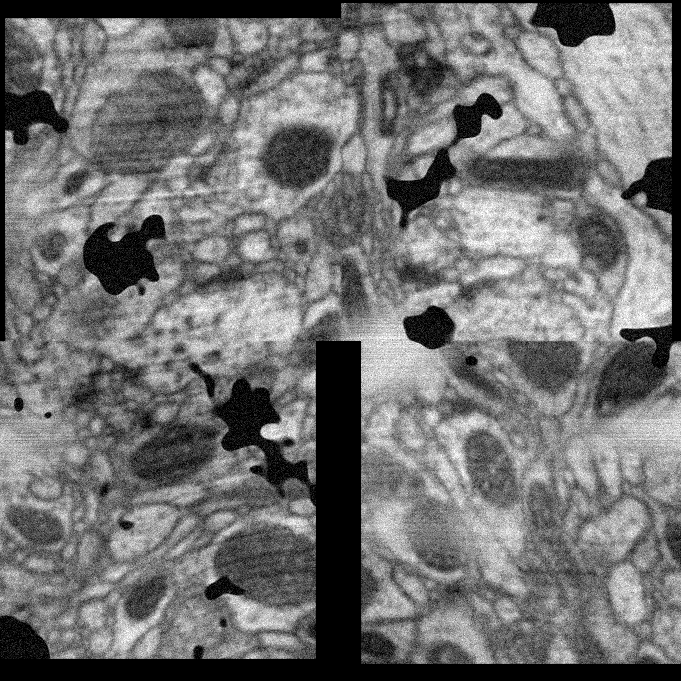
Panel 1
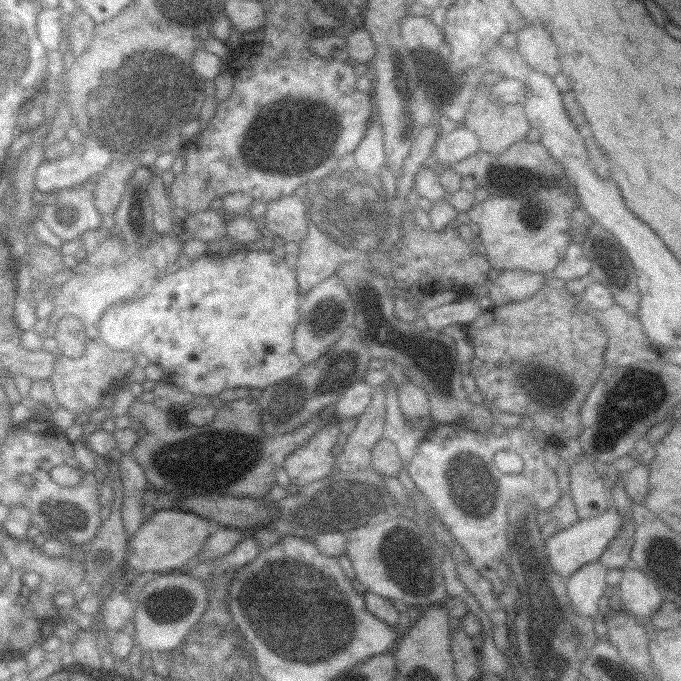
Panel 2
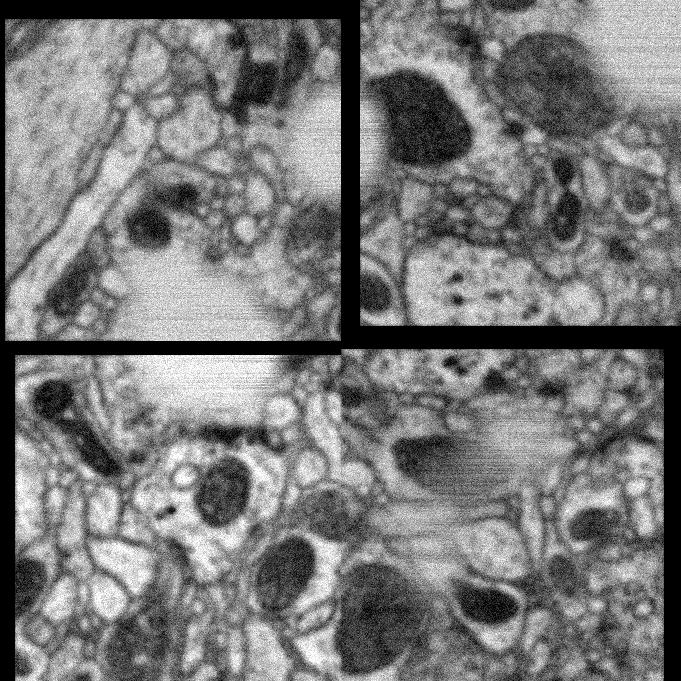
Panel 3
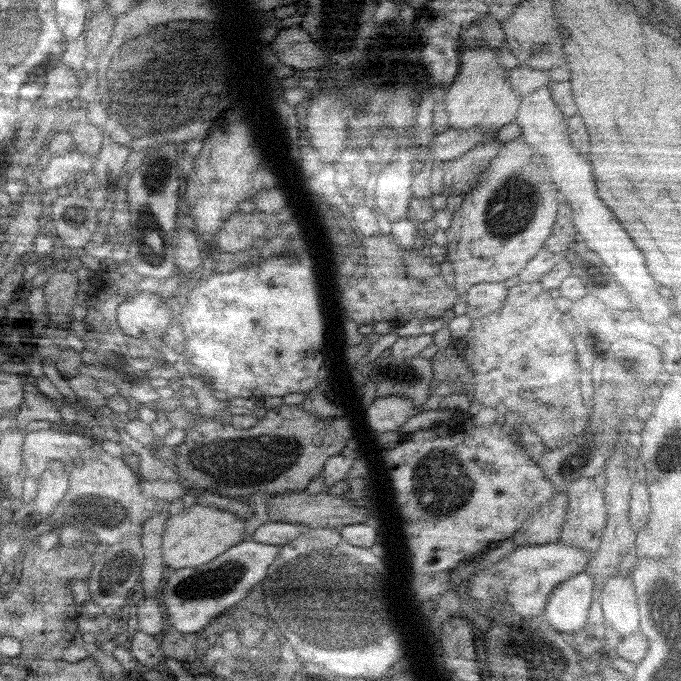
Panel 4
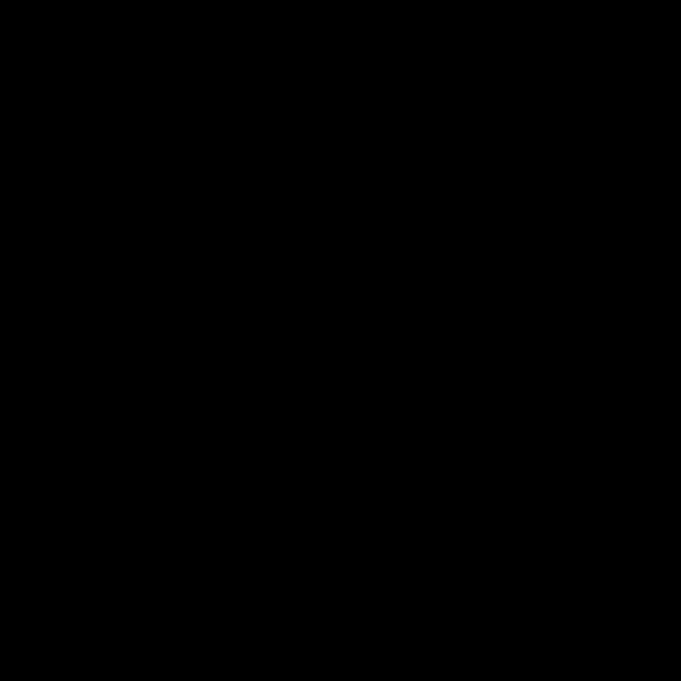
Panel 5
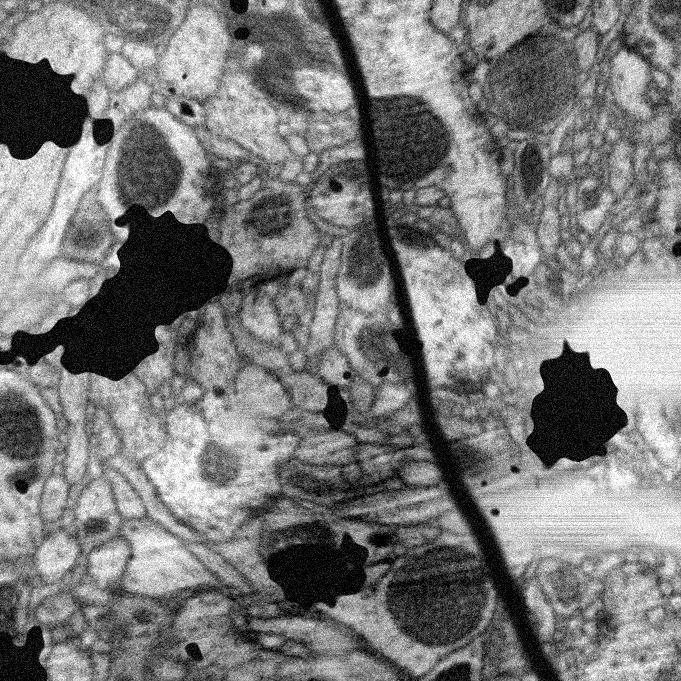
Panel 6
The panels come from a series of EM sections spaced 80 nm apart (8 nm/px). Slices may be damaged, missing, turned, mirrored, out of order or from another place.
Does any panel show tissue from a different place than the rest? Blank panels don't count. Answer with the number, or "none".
none

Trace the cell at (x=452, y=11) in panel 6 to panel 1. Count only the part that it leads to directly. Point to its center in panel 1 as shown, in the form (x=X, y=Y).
(x=250, y=38)

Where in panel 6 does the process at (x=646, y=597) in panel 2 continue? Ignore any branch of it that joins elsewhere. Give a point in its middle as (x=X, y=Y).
(x=57, y=552)

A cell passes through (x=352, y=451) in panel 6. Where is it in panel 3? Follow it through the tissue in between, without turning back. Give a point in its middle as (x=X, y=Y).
(x=310, y=466)

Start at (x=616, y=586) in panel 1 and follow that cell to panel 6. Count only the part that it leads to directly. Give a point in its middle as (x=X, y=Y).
(x=106, y=563)

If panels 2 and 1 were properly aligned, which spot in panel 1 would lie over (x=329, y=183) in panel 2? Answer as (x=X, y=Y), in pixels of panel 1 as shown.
(x=329, y=194)

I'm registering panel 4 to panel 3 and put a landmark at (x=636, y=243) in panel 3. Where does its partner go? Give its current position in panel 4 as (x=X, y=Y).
(x=81, y=263)

